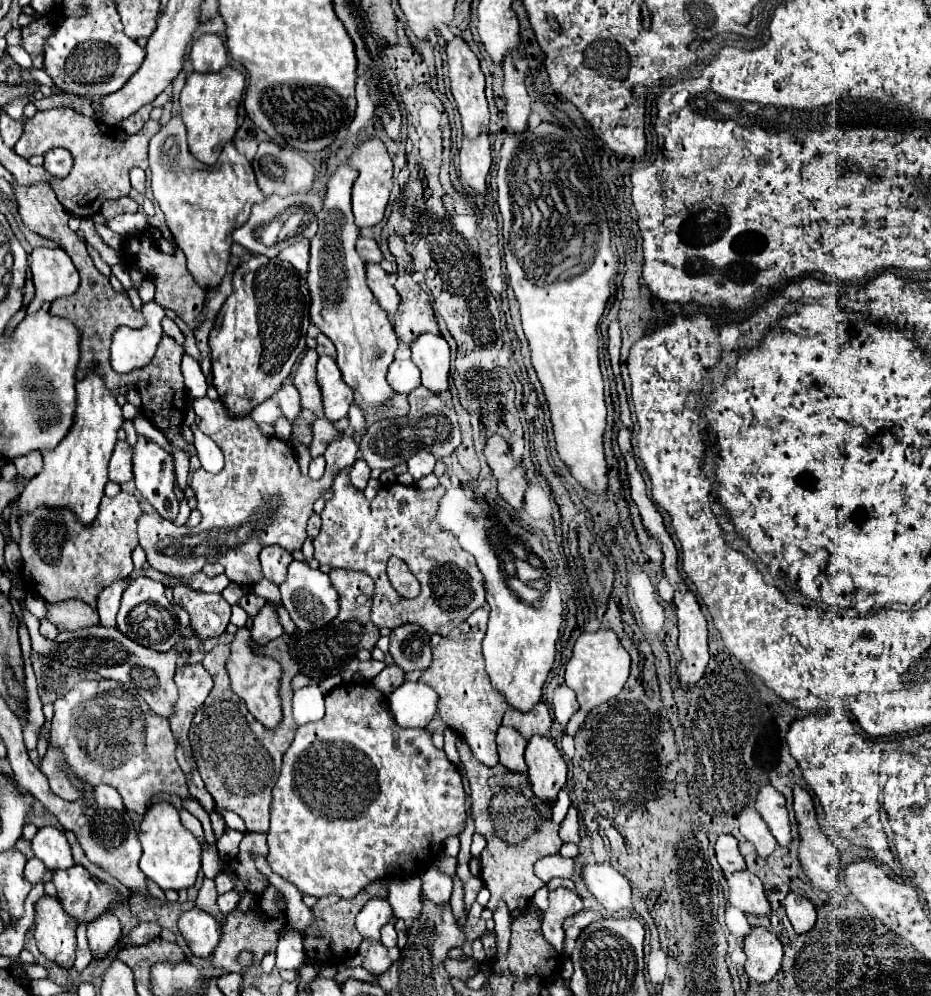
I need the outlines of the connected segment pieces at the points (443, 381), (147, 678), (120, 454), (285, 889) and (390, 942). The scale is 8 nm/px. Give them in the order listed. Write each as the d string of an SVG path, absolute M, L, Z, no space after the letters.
M424 333L412 343L412 361L422 371L422 385L434 393L448 389L450 349L442 335Z
M20 601L20 603L22 603L22 611L24 611L24 623L26 623L26 627L30 631L30 637L32 637L32 649L34 651L38 651L40 655L52 655L58 661L68 663L68 667L94 671L104 679L114 679L114 681L120 681L120 683L128 683L144 697L144 701L150 705L150 709L156 715L160 715L162 719L172 717L172 707L178 699L178 687L174 683L178 647L184 645L184 641L192 633L182 633L176 647L172 647L166 653L146 649L146 647L130 641L118 629L106 629L106 627L100 627L100 625L78 629L78 631L62 631L54 641L48 641L40 635L40 631L38 631L40 623L36 621L36 617L28 613L28 609L24 607L24 601Z
M126 441L116 443L114 453L110 457L108 475L114 483L126 483L132 479L132 447Z
M258 859L256 861L256 867L268 875L268 881L278 887L278 891L284 895L286 899L286 919L288 919L288 925L300 933L306 931L306 927L310 927L316 919L314 919L314 913L310 907L304 905L302 901L302 893L296 891L296 887L292 883L288 883L286 879L280 879L280 875L272 873L272 869L268 867L266 859Z
M388 923L382 927L382 943L386 947L396 947L396 929L394 929L394 923Z

